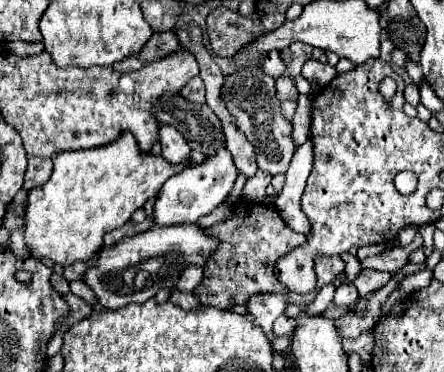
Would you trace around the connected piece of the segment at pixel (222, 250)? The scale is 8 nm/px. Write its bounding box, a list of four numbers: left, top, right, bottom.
[194,199,344,309]

